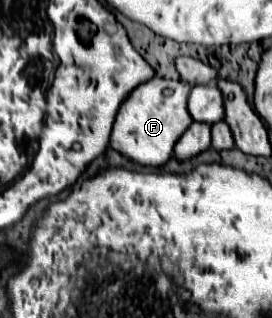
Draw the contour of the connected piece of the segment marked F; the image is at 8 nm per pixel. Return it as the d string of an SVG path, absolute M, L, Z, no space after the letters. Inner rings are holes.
M154 77L146 83L140 83L136 89L132 89L130 97L124 99L118 109L110 145L140 165L164 165L170 159L178 137L192 125L192 115L186 107L190 89L192 87L188 83L162 77Z

